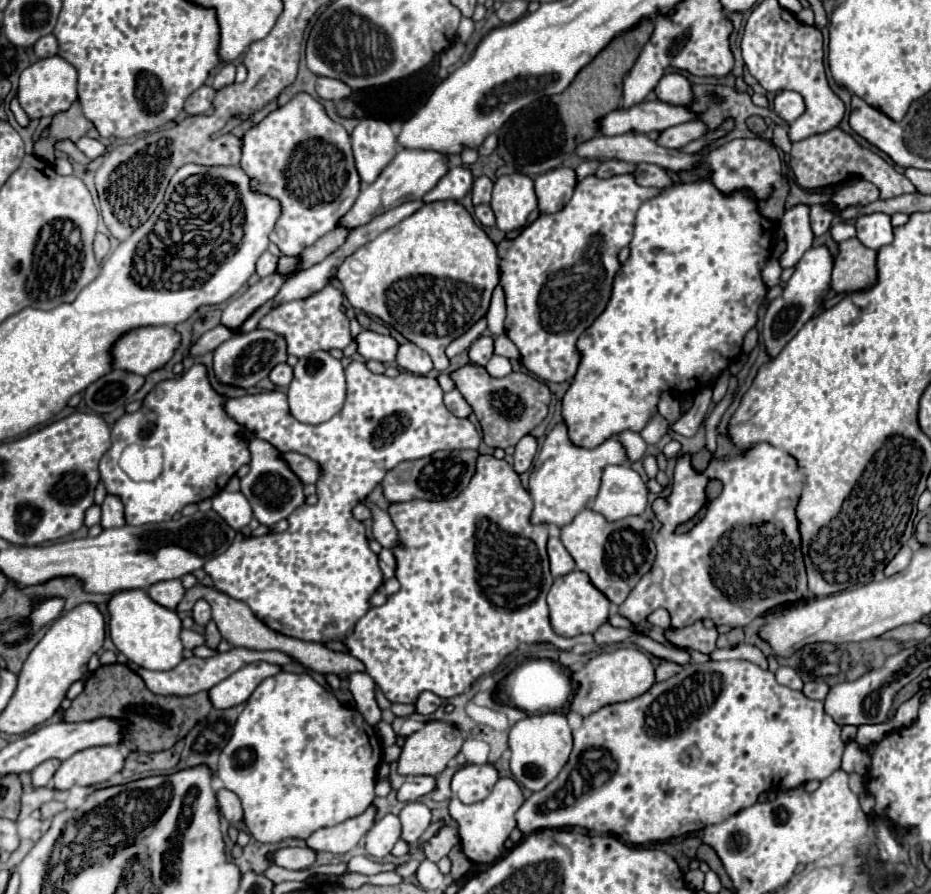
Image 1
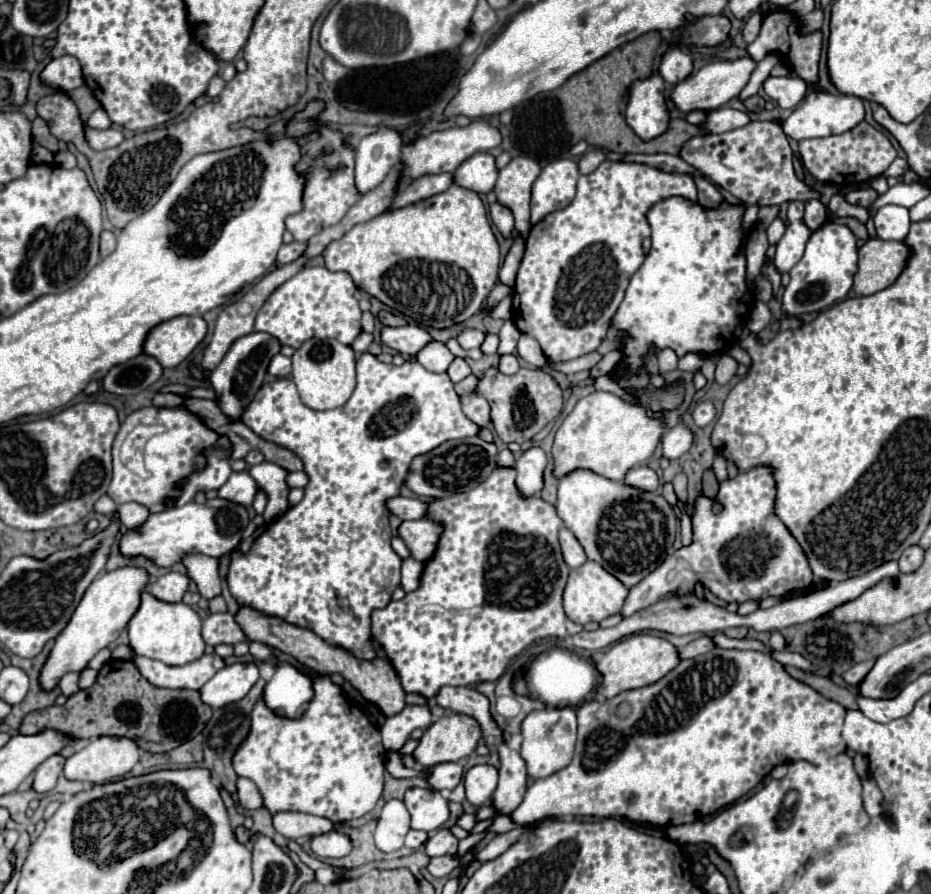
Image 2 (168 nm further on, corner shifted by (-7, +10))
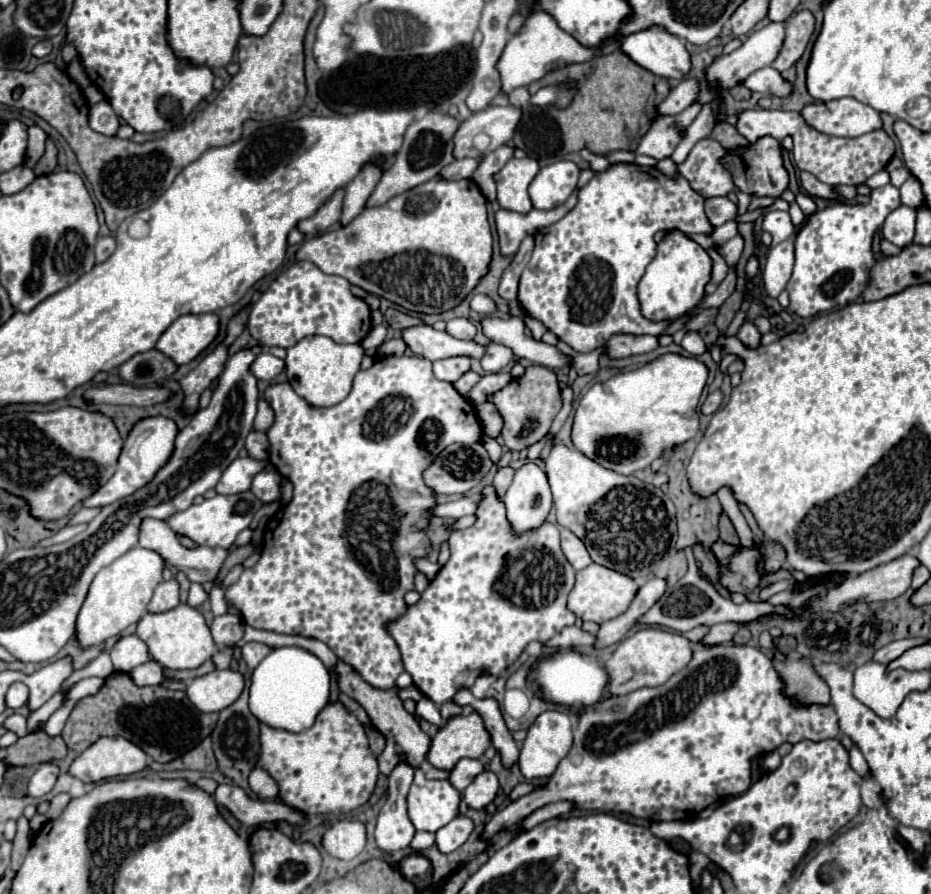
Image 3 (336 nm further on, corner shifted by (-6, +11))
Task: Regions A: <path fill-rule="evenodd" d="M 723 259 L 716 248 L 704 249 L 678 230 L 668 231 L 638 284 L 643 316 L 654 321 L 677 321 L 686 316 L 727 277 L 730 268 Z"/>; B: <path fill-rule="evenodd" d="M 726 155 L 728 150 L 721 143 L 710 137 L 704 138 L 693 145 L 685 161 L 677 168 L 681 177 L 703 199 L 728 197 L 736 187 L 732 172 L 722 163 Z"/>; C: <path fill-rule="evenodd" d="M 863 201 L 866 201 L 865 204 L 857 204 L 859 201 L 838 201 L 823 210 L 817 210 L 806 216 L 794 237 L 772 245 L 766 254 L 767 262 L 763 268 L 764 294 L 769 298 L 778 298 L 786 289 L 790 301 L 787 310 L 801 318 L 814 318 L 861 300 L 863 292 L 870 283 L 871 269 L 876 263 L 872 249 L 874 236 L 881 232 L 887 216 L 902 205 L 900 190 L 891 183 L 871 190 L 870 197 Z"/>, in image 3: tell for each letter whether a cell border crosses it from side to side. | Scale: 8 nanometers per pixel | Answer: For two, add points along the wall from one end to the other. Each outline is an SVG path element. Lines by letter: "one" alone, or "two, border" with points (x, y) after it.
A: two, border (706, 249), (705, 251), (710, 257), (711, 266), (710, 277), (704, 285), (704, 296)
B: one
C: two, border (794, 237), (792, 244), (794, 262), (786, 288)

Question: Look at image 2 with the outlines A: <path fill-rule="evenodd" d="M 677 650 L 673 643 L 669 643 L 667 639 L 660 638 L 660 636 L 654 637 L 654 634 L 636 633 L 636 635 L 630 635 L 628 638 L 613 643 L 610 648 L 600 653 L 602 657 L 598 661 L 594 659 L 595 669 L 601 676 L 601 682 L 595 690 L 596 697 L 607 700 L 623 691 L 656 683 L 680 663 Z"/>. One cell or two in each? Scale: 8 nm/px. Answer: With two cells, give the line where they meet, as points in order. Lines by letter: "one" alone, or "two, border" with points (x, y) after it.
A: one

